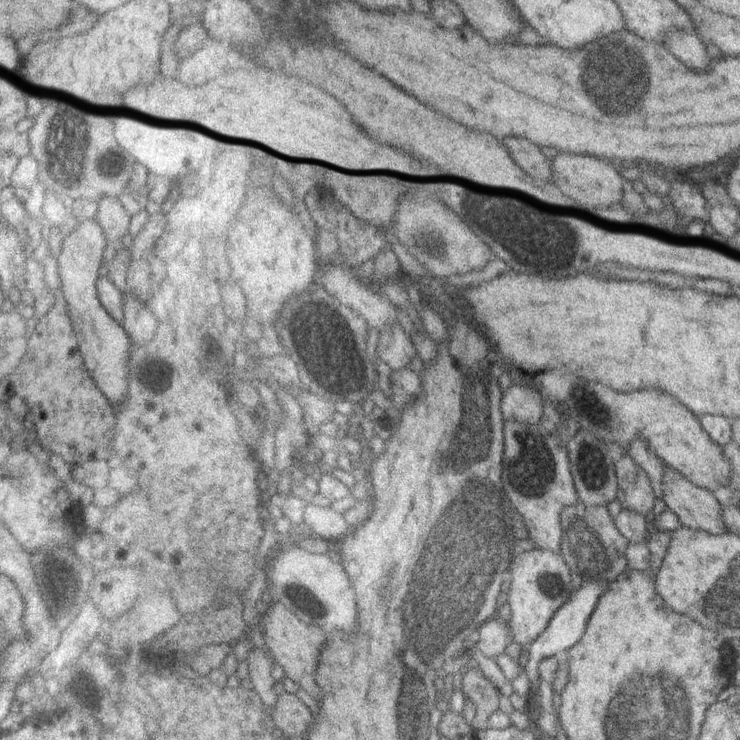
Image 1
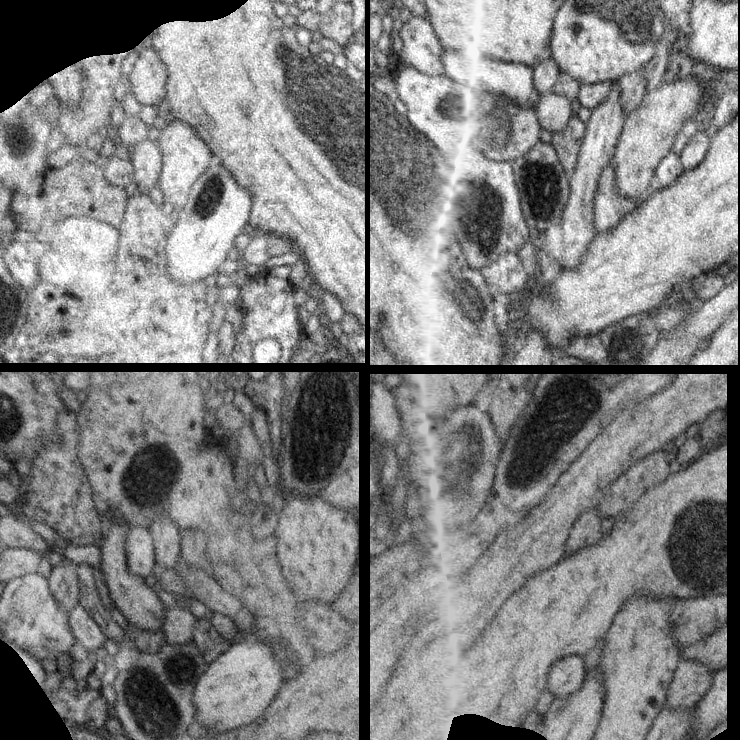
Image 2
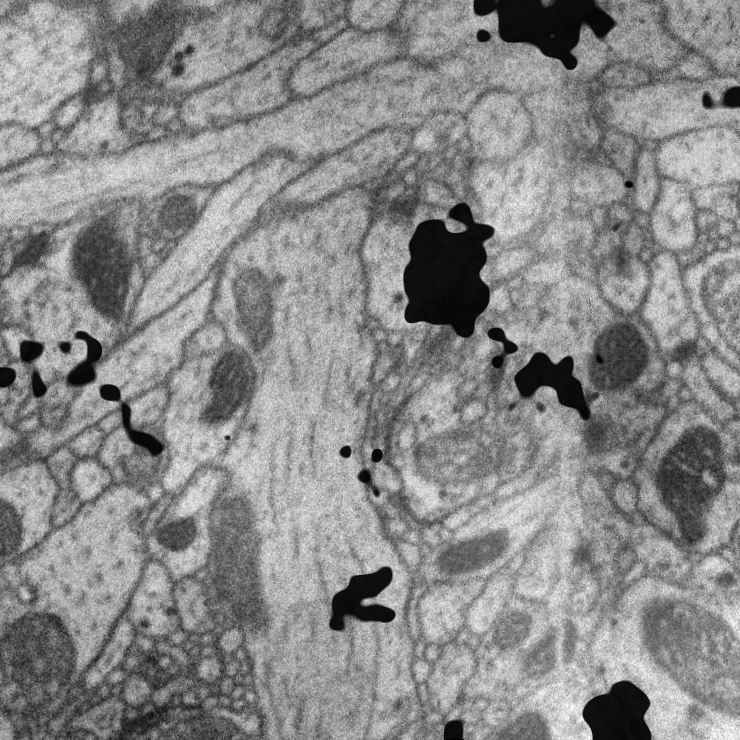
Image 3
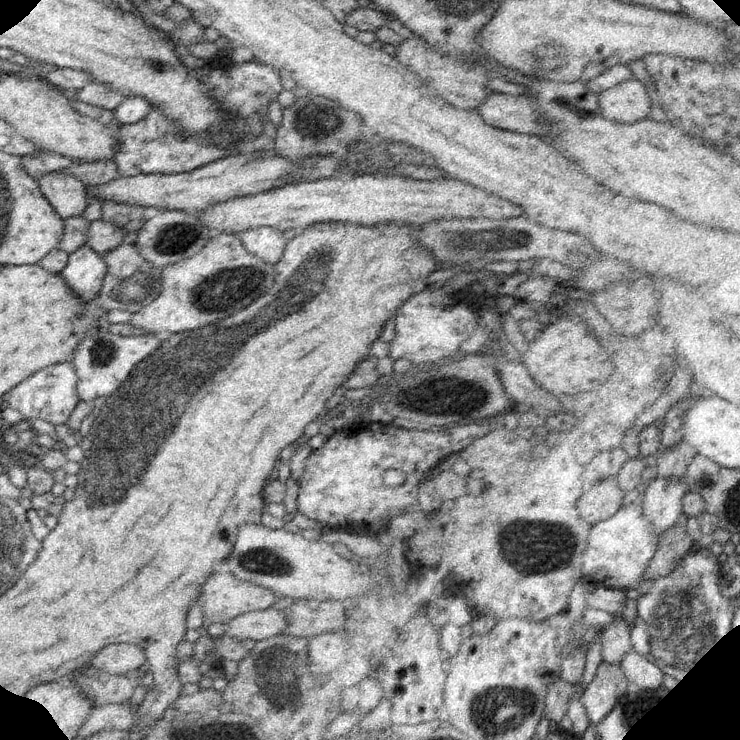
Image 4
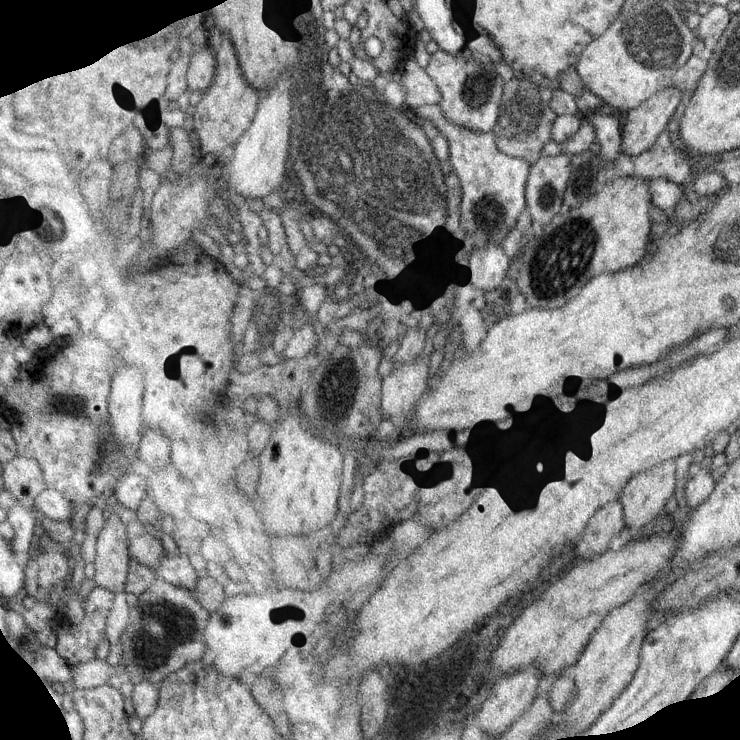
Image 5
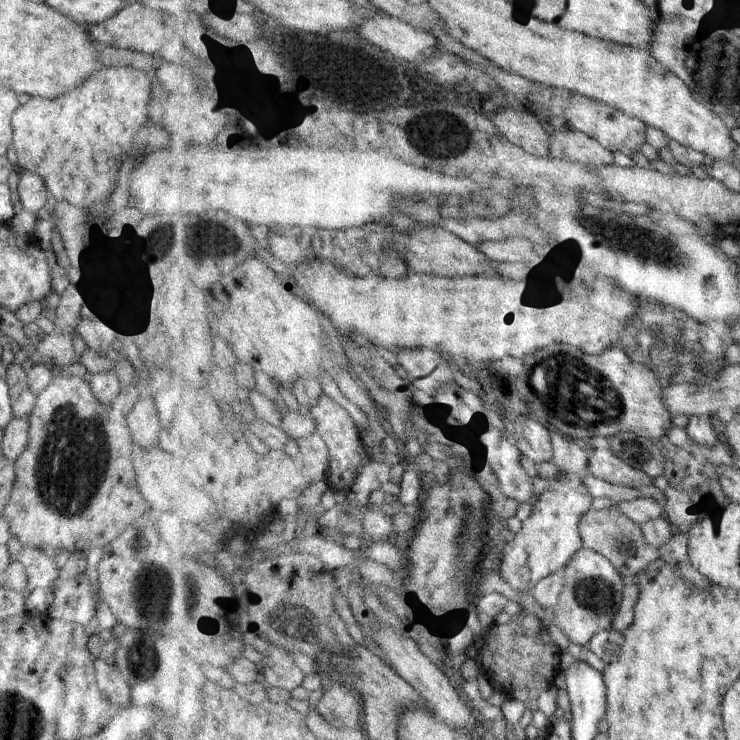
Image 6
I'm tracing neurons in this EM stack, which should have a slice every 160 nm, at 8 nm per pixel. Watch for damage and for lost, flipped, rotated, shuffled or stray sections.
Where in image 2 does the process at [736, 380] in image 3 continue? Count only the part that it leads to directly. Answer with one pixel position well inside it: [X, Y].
[11, 533]

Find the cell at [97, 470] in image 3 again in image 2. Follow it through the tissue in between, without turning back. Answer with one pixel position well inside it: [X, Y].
[513, 81]

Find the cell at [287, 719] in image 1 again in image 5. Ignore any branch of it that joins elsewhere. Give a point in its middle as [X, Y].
[200, 73]

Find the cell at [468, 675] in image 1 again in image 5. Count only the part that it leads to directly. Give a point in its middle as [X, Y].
[397, 36]

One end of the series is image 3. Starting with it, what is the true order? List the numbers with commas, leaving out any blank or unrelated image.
3, 4, 2, 1, 5, 6

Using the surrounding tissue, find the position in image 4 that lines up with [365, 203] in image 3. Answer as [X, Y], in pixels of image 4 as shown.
[483, 247]

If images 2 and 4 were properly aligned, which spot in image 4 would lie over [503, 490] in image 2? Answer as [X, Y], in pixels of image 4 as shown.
[458, 198]

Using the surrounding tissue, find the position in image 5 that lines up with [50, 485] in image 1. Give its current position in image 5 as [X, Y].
[28, 348]

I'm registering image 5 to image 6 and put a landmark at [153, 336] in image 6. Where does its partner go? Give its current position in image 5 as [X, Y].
[190, 494]

